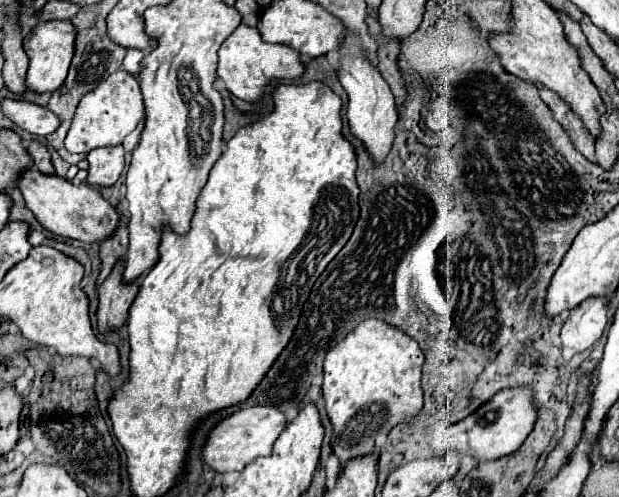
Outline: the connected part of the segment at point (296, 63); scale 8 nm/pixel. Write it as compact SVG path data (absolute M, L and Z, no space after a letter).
M241 23L219 47L219 69L217 77L225 87L243 101L257 101L263 95L263 89L273 79L295 79L303 73L303 63L295 49L285 45L263 43L257 27Z

